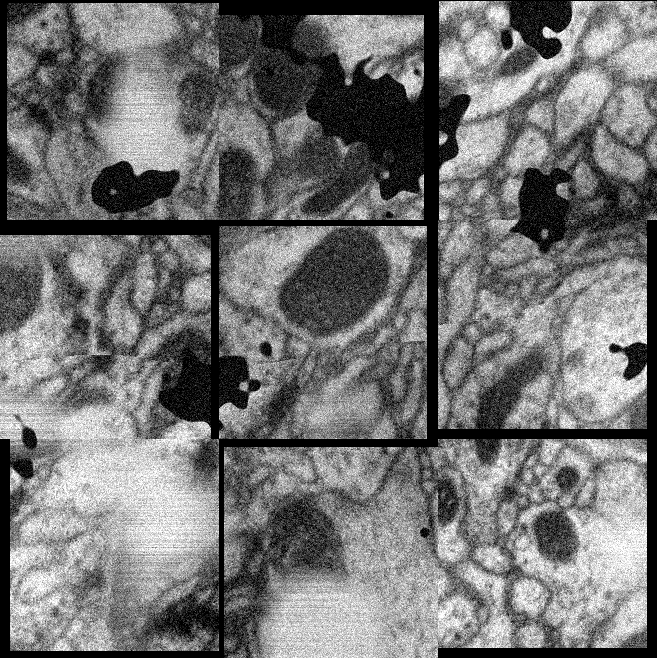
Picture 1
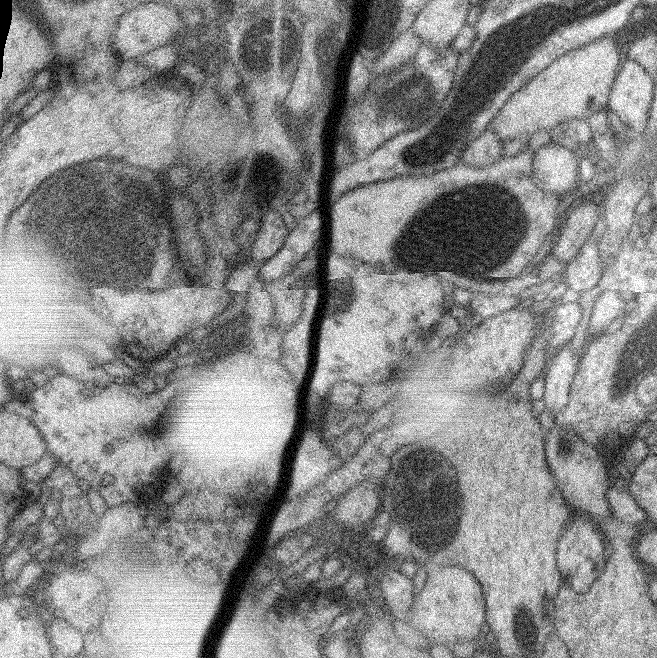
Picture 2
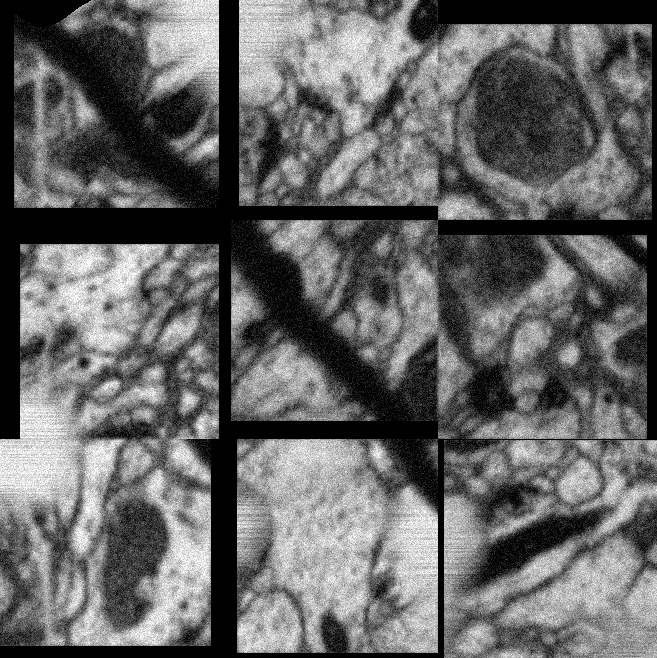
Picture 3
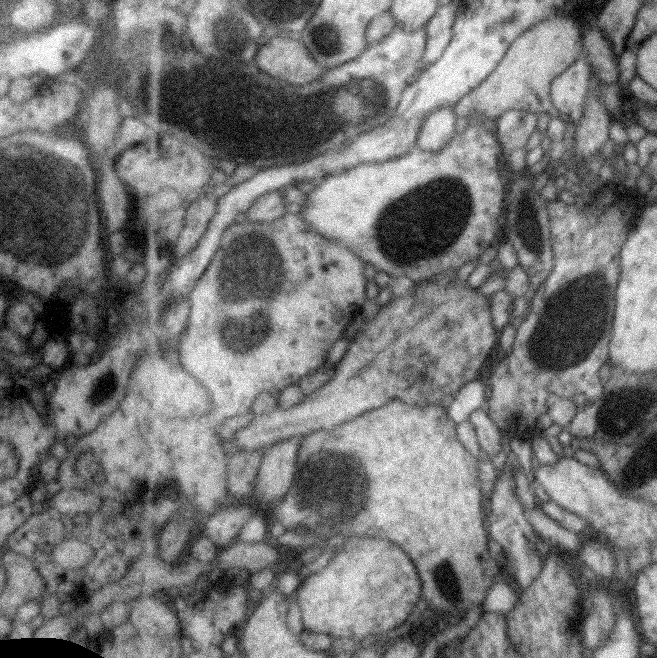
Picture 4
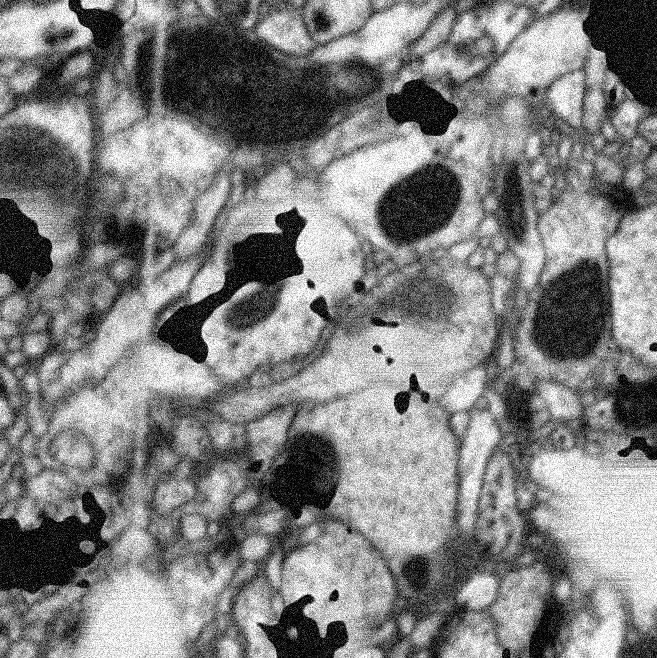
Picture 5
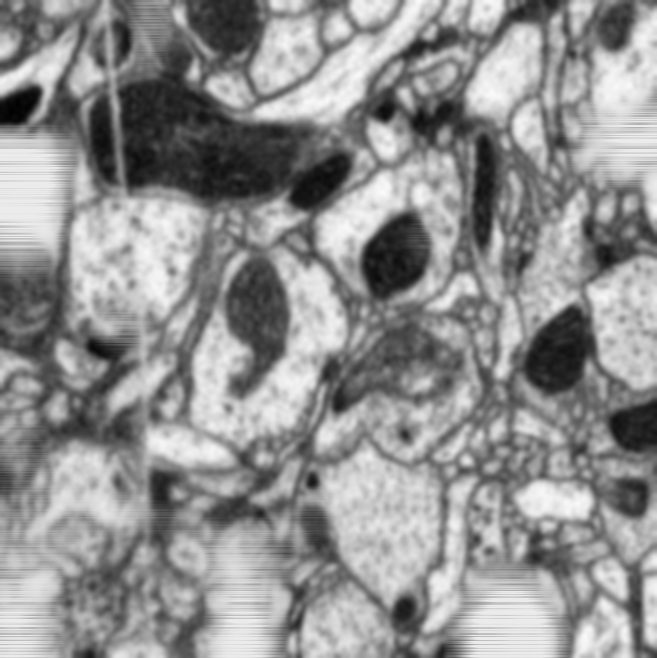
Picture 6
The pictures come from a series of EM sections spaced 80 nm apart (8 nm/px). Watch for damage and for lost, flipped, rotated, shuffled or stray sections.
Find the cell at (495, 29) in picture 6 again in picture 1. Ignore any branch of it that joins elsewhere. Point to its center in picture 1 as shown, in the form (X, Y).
(483, 49)

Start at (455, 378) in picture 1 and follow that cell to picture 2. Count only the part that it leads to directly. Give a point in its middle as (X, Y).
(608, 307)

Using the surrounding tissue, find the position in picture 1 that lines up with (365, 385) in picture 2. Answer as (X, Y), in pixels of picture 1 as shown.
(236, 429)

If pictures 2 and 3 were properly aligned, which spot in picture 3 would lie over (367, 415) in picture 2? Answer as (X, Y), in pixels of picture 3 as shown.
(195, 264)

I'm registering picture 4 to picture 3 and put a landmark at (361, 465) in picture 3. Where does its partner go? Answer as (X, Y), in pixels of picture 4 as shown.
(451, 438)

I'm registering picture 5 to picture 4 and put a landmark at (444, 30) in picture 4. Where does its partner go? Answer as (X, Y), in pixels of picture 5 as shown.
(442, 18)

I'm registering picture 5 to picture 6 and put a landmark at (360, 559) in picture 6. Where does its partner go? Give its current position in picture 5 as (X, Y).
(364, 507)

